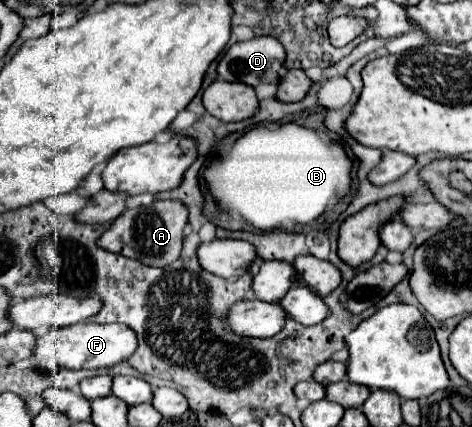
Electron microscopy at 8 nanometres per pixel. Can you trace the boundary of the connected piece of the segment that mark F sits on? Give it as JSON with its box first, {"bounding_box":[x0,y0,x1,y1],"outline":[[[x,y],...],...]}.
{"bounding_box":[32,322,138,372],"outline":[[[78,322],[66,328],[52,328],[44,336],[36,338],[32,368],[42,372],[52,372],[54,366],[80,370],[80,368],[110,368],[126,360],[138,346],[136,334],[124,324],[96,324],[96,322]]]}

